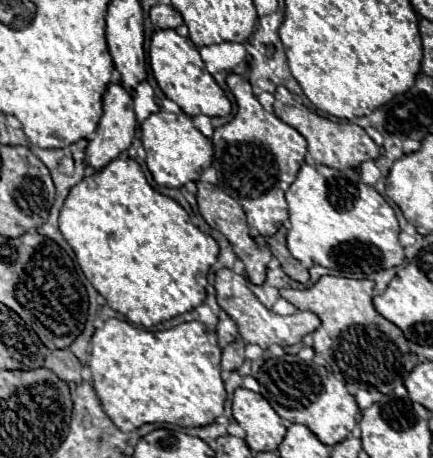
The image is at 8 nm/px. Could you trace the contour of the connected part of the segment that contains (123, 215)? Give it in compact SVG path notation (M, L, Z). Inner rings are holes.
M115 158L101 172L75 184L61 208L59 230L73 248L83 274L107 304L125 314L130 323L145 328L197 308L205 300L207 272L219 256L217 242L193 226L189 214L175 200L153 190L133 158Z

